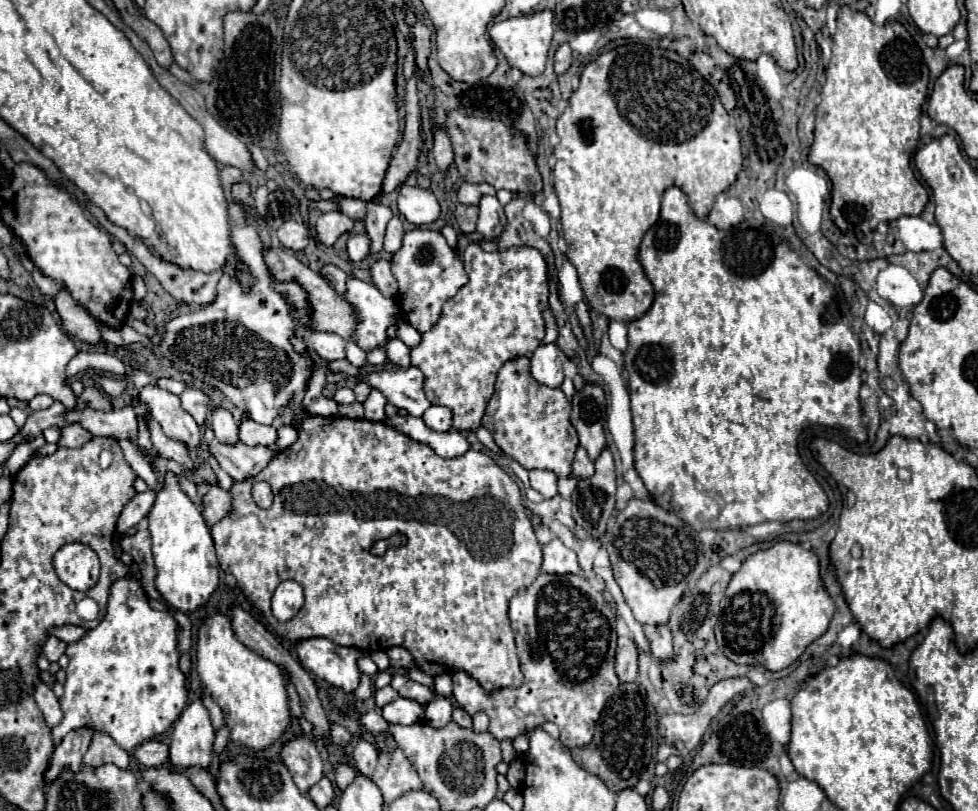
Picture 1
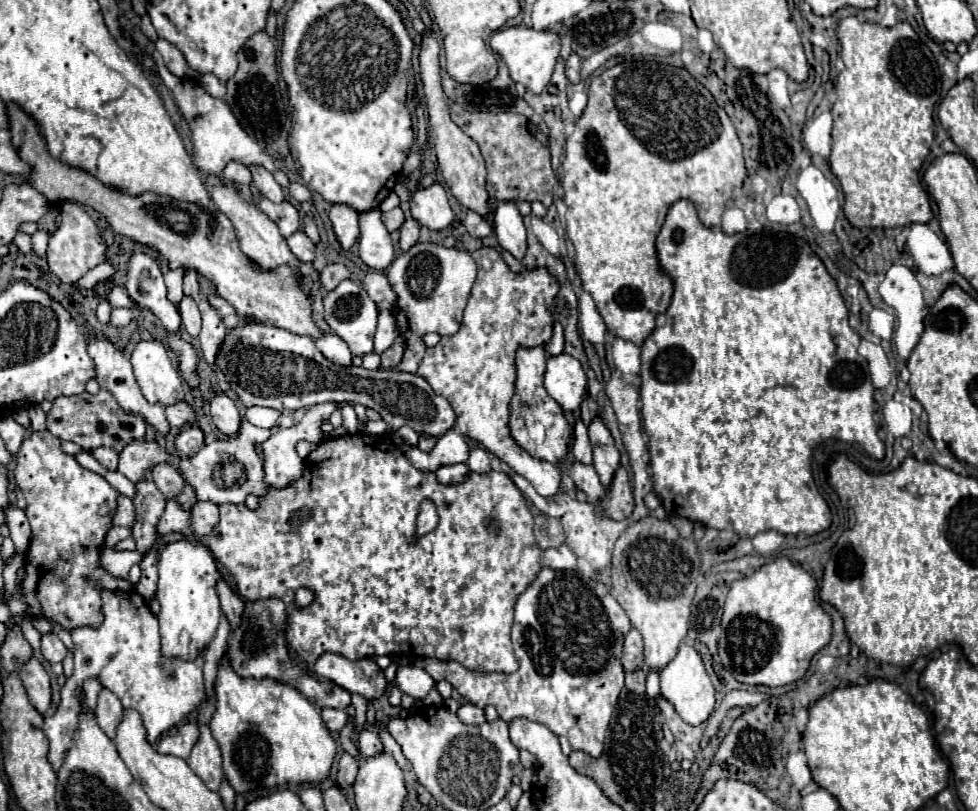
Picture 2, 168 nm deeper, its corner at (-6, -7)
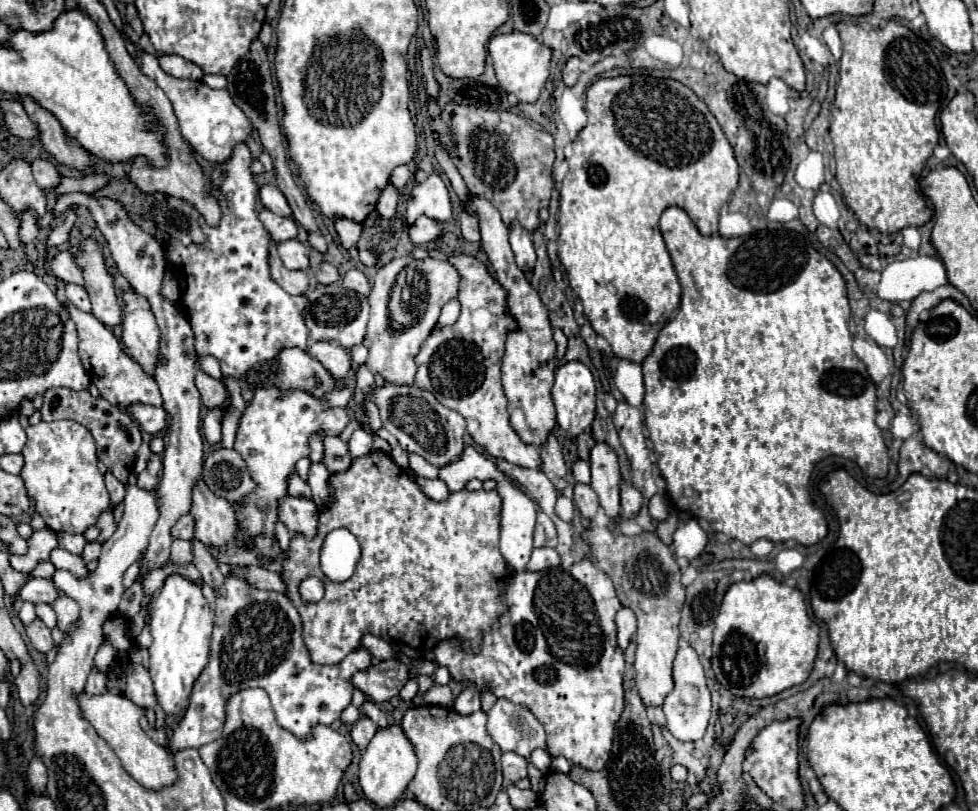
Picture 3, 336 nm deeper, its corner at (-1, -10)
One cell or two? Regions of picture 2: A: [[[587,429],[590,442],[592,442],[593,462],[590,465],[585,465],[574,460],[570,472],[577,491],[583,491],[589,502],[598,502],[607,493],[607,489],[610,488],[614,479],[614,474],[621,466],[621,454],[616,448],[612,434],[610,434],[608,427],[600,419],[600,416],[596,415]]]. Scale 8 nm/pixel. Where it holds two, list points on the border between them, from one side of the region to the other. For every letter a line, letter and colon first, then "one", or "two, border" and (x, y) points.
A: two, border (591, 464), (599, 482), (606, 490)

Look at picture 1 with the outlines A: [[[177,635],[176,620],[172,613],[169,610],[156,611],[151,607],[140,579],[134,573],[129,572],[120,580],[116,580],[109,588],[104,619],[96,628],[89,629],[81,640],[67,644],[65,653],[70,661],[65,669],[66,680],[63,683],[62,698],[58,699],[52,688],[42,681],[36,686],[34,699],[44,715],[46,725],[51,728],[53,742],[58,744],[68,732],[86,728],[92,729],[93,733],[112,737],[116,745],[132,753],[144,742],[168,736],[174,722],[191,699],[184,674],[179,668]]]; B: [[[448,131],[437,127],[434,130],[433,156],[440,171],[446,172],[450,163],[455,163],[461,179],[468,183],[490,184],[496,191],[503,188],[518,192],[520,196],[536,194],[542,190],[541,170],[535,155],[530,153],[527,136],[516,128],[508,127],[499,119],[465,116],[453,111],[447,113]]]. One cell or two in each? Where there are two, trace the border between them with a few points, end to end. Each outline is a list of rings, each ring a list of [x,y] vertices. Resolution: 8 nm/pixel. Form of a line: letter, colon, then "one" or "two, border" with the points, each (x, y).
A: two, border (59, 698), (62, 716), (59, 722), (51, 729)
B: two, border (447, 131), (451, 143), (453, 162)

